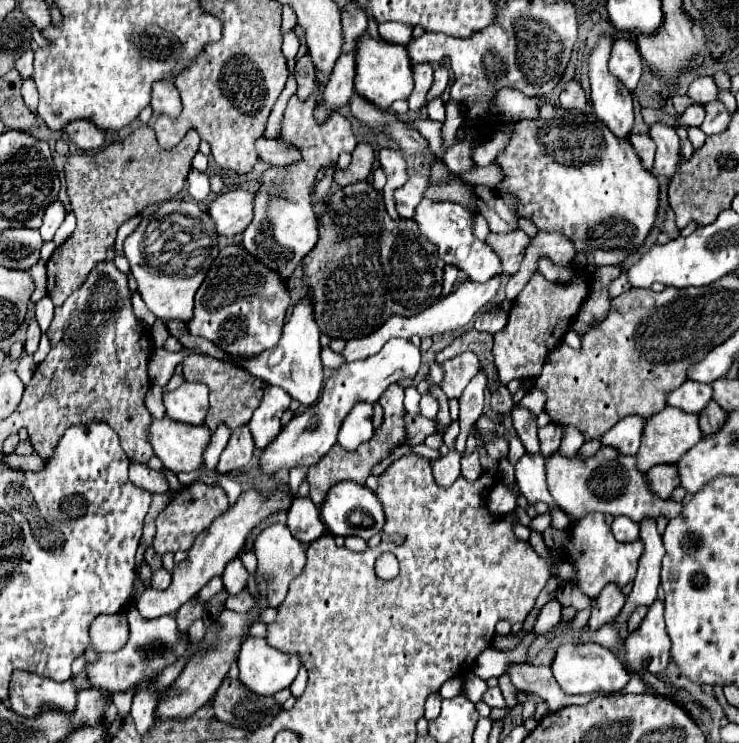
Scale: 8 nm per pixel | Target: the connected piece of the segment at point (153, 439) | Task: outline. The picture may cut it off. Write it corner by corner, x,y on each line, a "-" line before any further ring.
169,416
153,420
149,428
149,442
155,456
173,472
195,472
205,468
203,452
211,436
213,432
207,426
181,424

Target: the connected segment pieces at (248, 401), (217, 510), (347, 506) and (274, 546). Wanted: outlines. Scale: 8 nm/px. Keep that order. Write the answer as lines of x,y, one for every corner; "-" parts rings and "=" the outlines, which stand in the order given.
203,354
185,356
181,366
183,366
183,378
187,382
205,382
209,386
209,412
205,424
211,430
215,430
219,422
225,422
231,430
235,430
241,424
247,424
255,408
261,404
265,388
269,386
265,380
251,376
247,370
241,370
239,366
229,366
=
191,484
187,488
183,488
167,506
165,510
157,516
155,524
157,524
157,534
153,538
153,548
157,554
165,554
165,552
177,552
183,550
187,552
193,546
193,540
205,530
209,528
209,524
221,516
221,512
225,512
229,508
227,504
227,494
221,486
209,486
209,484
=
341,482
341,484
335,484
327,498
325,498
325,504
321,506
321,520
325,522
325,526
329,528
331,534
335,536
359,536
363,540
369,540
371,536
375,534
381,534
383,532
383,526
385,526
385,516
383,516
383,506
377,498
375,492
371,492
367,486
361,486
361,484
353,484
353,482
=
273,524
267,526
253,544
253,552
257,554
259,566
257,566
257,582
259,582
259,590
267,596
269,606
279,606
285,600
289,582
293,578
299,576
299,572
305,568
305,546
291,536
289,528
285,524

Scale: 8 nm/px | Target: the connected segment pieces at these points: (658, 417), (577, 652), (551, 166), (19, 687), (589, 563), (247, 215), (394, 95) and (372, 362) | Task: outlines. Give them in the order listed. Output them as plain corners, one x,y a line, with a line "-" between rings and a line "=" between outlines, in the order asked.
665,406
659,414
653,414
649,418
649,424
645,426
641,448
637,452
637,468
647,472
657,464
677,464
677,460
681,460
681,456
689,452
689,448
693,448
701,438
703,432
699,426
699,414
687,414
677,408
=
561,644
555,660
551,664
553,676
561,690
565,694
593,694
593,692
603,692
603,694
617,694
621,692
631,674
623,666
623,662
617,658
615,652
599,646
599,644
=
541,106
539,118
517,122
511,142
497,162
505,170
505,190
517,196
519,214
531,218
541,232
561,232
579,254
583,248
587,262
597,264
597,268
621,266
627,256
643,246
657,222
657,178
641,166
635,148
627,140
613,136
605,124
595,120
593,112
577,114
559,106
=
13,672
9,704
21,716
35,716
45,704
53,704
71,712
75,708
77,688
71,680
55,682
41,676
29,676
29,672
=
593,512
589,516
573,522
569,530
571,530
571,536
567,540
567,546
563,546
565,560
575,566
573,582
585,596
597,598
609,582
617,582
617,584
625,586
627,582
631,582
635,578
637,562
643,552
641,540
635,540
633,544
617,542
611,532
611,526
605,524
603,514
599,514
599,512
=
245,190
219,194
209,204
207,212
213,218
219,236
237,236
249,226
253,218
253,194
=
367,32
359,40
359,48
355,52
357,56
357,74
355,74
355,92
369,102
373,102
377,108
387,110
397,100
407,100
413,92
413,68
409,54
403,46
387,44
387,42
375,42
=
393,338
383,346
383,350
379,354
359,360
359,362
349,362
343,368
339,368
337,372
333,372
333,376
325,382
317,404
313,404
307,410
303,410
301,414
293,416
293,420
281,428
281,432
275,436
275,440
269,442
267,448
261,450
261,454
259,454
261,474
273,478
281,470
291,470
297,466
301,466
301,468
313,466
337,442
339,426
357,402
375,404
379,400
379,396
391,384
399,382
401,378
413,378
415,372
419,370
419,362
421,362
421,352
417,346
411,344
411,340

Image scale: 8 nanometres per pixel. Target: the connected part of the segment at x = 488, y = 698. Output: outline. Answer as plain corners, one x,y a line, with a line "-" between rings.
491,686
491,688
487,688
487,692
483,694
481,700
483,700
489,708
503,708
503,706
505,706
505,698
503,698
499,686

